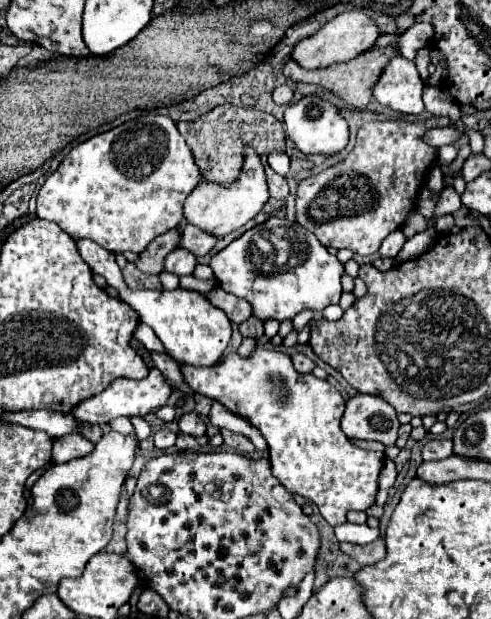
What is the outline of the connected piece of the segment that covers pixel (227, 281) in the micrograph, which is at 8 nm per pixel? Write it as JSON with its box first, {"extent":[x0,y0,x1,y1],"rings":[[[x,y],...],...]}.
{"extent":[211,224,343,322],"rings":[[[295,224],[293,236],[297,236],[297,232],[301,232],[301,236],[297,238],[301,240],[299,252],[291,252],[289,260],[281,266],[281,274],[255,274],[251,254],[249,254],[249,248],[253,242],[249,240],[243,242],[243,238],[233,240],[227,248],[223,248],[213,256],[215,266],[211,268],[215,272],[219,288],[247,300],[251,304],[251,316],[259,318],[261,322],[293,320],[293,316],[303,310],[321,312],[325,306],[339,302],[339,296],[343,292],[341,290],[343,264],[333,254],[329,254],[327,248],[321,246],[311,232]]]}

